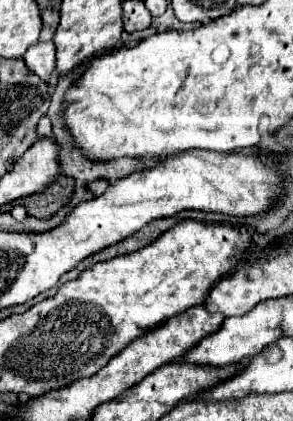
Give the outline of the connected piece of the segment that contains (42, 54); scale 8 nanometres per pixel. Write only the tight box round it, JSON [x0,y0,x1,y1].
[24,42,56,82]

